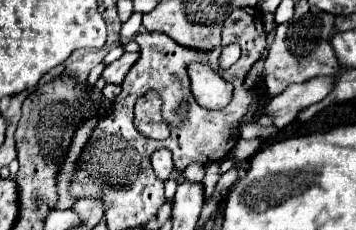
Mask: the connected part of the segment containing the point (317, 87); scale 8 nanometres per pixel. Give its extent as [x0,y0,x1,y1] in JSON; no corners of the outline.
[264,77,334,129]

